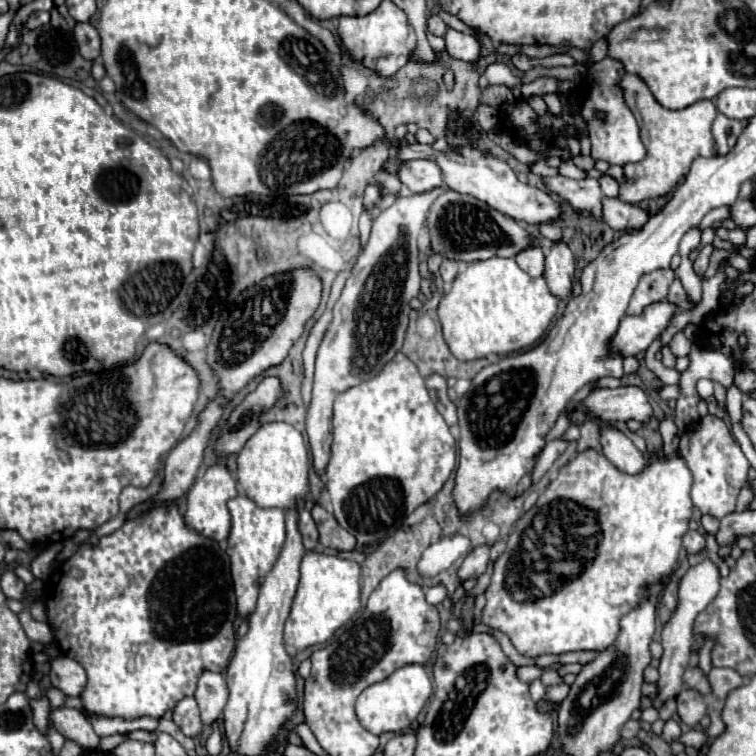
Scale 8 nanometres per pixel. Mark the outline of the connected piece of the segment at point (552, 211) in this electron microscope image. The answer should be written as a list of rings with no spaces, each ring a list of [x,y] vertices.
[[[403,142],[399,150],[399,160],[411,160],[411,158],[431,158],[439,162],[443,174],[445,174],[445,184],[451,190],[457,190],[461,194],[471,194],[477,200],[487,202],[491,208],[499,210],[501,214],[525,222],[529,226],[539,226],[547,222],[555,222],[561,218],[563,208],[561,204],[547,192],[529,184],[523,184],[517,180],[509,164],[491,158],[491,156],[481,156],[479,152],[473,150],[473,154],[453,154],[453,152],[435,152],[429,144],[407,144]]]

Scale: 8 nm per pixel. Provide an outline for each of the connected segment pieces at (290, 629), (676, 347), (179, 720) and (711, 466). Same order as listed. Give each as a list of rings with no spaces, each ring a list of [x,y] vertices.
[[[307,552],[301,560],[301,580],[285,622],[283,640],[297,650],[327,642],[361,606],[359,602],[361,566],[353,560],[341,560],[335,554]]]
[[[679,332],[672,338],[669,348],[671,348],[671,352],[675,354],[675,357],[684,357],[689,354],[691,343],[683,332]]]
[[[185,696],[173,708],[173,722],[181,728],[185,736],[197,736],[203,730],[203,722],[199,718],[199,706],[195,698]]]
[[[711,414],[701,418],[701,422],[697,426],[693,426],[691,430],[687,430],[685,436],[681,438],[679,454],[683,454],[689,470],[693,472],[695,482],[691,488],[691,500],[693,500],[695,508],[701,514],[711,514],[715,518],[733,514],[735,506],[737,506],[739,490],[749,480],[747,478],[749,462],[747,462],[745,454],[741,452],[739,444],[733,440],[725,422]]]

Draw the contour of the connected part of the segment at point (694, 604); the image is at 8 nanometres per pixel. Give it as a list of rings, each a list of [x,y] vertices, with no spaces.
[[[705,558],[697,566],[689,568],[689,572],[681,578],[681,582],[679,582],[679,604],[677,604],[675,612],[671,614],[671,618],[663,626],[663,650],[665,652],[659,660],[659,682],[657,682],[659,698],[653,702],[655,708],[661,708],[661,704],[667,698],[677,696],[681,692],[683,672],[689,666],[689,654],[691,654],[691,642],[693,642],[693,622],[707,608],[707,604],[717,596],[719,580],[721,580],[719,568],[709,558]]]

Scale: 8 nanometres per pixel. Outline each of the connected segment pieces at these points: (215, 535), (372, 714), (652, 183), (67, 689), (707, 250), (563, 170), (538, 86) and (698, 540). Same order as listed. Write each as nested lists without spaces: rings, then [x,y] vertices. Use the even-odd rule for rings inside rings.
[[[215,464],[207,468],[203,474],[197,476],[195,484],[187,492],[187,510],[185,510],[185,526],[199,532],[205,538],[211,538],[215,542],[227,540],[231,530],[231,516],[227,510],[227,500],[235,498],[235,482],[231,478],[231,472],[223,464]]]
[[[409,664],[409,666],[395,670],[389,678],[365,688],[361,692],[361,696],[357,698],[355,712],[357,712],[361,726],[375,736],[379,736],[383,732],[399,732],[399,730],[407,728],[419,716],[419,712],[427,704],[431,692],[433,692],[433,688],[431,688],[431,680],[429,680],[425,668],[421,664]]]
[[[637,74],[623,76],[623,90],[627,90],[627,104],[637,116],[641,138],[647,146],[647,158],[643,162],[625,166],[625,184],[621,184],[619,188],[619,200],[635,204],[647,198],[661,198],[669,194],[673,188],[677,188],[679,182],[683,182],[691,162],[697,156],[709,158],[715,154],[711,124],[717,116],[717,108],[711,100],[701,100],[687,106],[685,110],[667,110],[655,100],[649,86],[641,82]]]
[[[57,656],[51,662],[51,684],[67,696],[79,696],[87,682],[87,674],[79,662],[69,656]]]
[[[708,244],[703,247],[700,254],[693,262],[693,268],[697,274],[704,274],[706,269],[709,267],[711,255],[712,255],[712,245]]]
[[[572,160],[561,161],[558,170],[560,175],[573,179],[585,179],[587,177],[586,171],[575,166]]]
[[[541,76],[541,78],[537,78],[535,82],[521,86],[521,94],[523,94],[523,98],[527,98],[527,96],[531,96],[531,94],[543,96],[543,94],[547,94],[547,92],[555,92],[555,90],[559,88],[559,84],[561,84],[561,80],[557,80],[557,78]]]
[[[689,530],[689,532],[683,536],[683,546],[687,548],[689,554],[705,552],[705,536],[703,536],[701,532],[693,532],[693,530]]]

